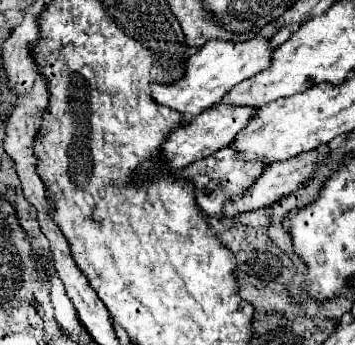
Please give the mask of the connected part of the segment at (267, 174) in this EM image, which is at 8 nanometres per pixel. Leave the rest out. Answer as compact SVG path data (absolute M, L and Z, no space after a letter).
M321 147L317 151L307 151L307 153L301 153L299 157L293 157L293 159L287 159L287 161L279 161L279 163L273 163L269 167L263 169L261 177L247 189L243 191L239 197L231 199L225 203L223 207L223 215L225 217L235 217L235 215L241 215L241 213L247 213L247 211L253 211L253 209L263 209L275 201L279 201L281 197L297 191L309 177L311 173L315 171L315 163L325 163L327 161L327 155L329 155L329 147Z

